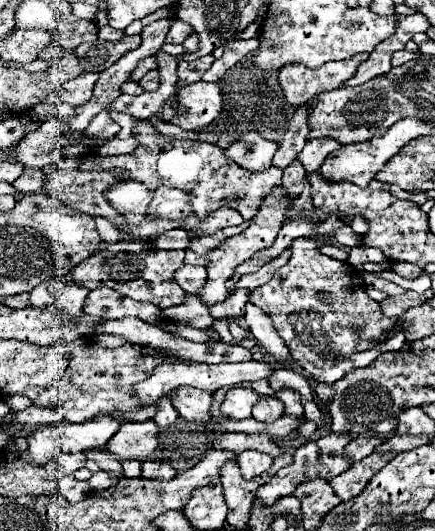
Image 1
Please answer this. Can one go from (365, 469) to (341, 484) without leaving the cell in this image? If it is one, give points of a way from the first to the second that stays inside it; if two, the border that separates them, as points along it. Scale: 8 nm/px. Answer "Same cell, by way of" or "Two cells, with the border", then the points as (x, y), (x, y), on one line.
Same cell, by way of (356, 477)

